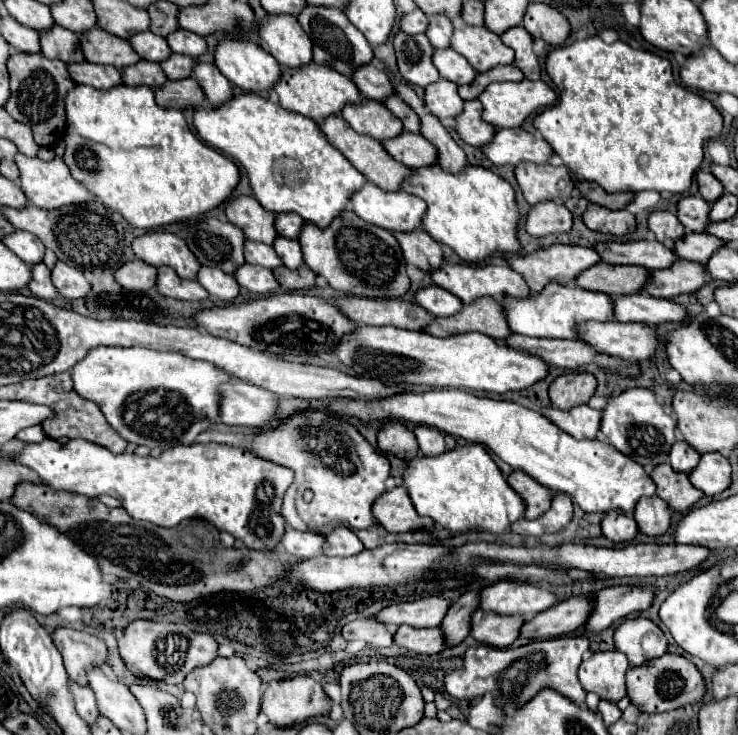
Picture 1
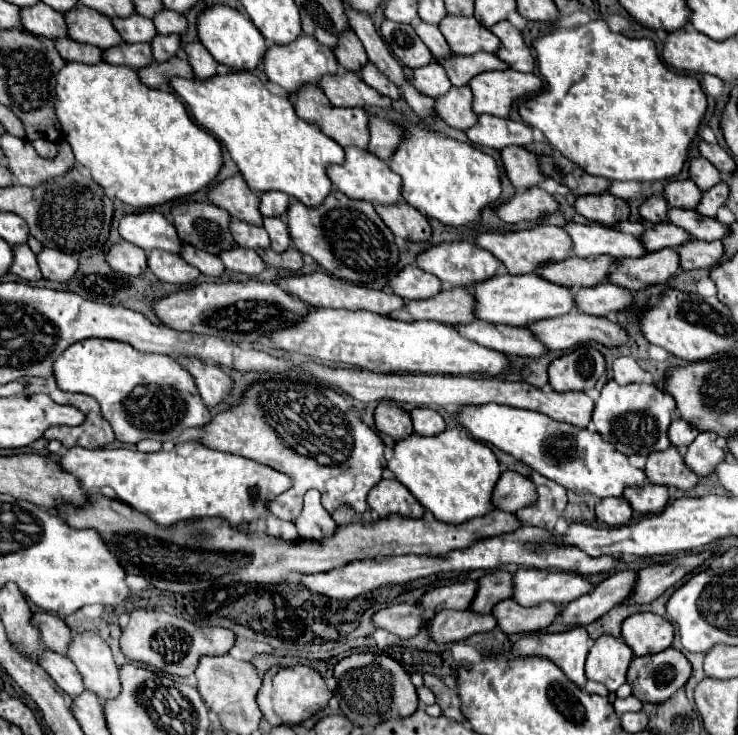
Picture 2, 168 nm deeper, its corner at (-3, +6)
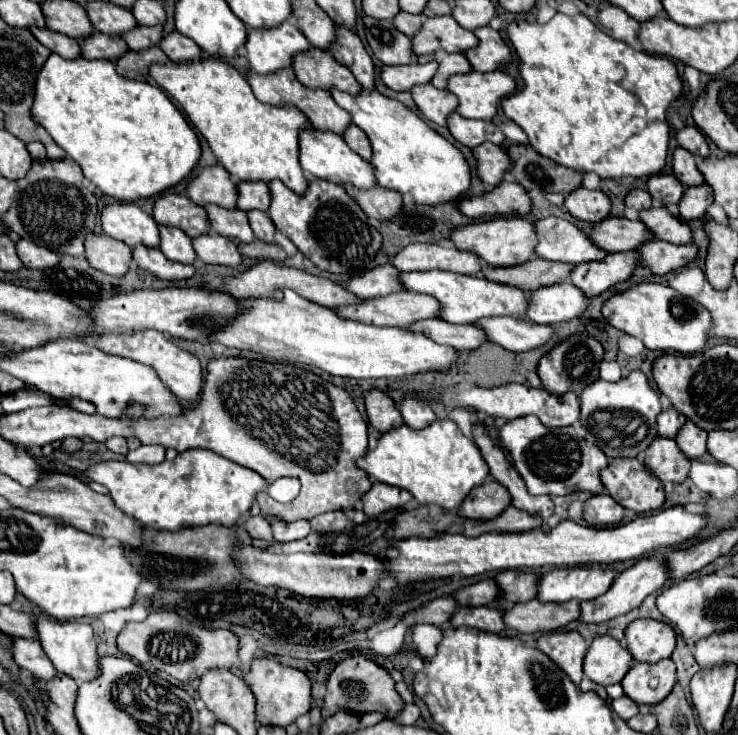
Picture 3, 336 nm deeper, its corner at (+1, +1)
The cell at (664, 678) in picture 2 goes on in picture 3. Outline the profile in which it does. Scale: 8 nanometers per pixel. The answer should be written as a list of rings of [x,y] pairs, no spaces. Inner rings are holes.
[[[661,659],[657,663],[633,663],[621,685],[625,695],[637,705],[655,705],[663,701],[675,685],[675,663]]]

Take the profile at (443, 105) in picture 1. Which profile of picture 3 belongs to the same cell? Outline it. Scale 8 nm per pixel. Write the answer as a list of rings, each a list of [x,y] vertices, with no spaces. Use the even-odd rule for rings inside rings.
[[[411,63],[411,65],[401,65],[401,67],[385,65],[381,79],[393,91],[411,91],[417,85],[431,83],[435,73],[437,73],[437,63],[427,63],[427,65]]]

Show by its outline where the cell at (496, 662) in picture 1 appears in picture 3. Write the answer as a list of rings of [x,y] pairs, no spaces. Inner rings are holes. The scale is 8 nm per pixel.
[[[577,631],[543,635],[537,639],[535,647],[543,651],[549,659],[553,659],[575,685],[581,683],[581,677],[584,675],[583,659],[587,653],[588,643]]]

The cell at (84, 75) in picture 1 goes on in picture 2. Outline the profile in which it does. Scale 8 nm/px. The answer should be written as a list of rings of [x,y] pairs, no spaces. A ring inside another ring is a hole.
[[[55,38],[53,40],[61,58],[65,58],[67,62],[83,62],[83,64],[97,64],[101,62],[101,50],[97,46],[89,46],[89,44],[79,44],[71,38]]]

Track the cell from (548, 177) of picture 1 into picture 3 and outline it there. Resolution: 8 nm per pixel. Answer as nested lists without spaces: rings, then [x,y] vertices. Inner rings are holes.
[[[483,143],[481,147],[473,149],[475,157],[477,157],[477,173],[481,177],[481,181],[489,187],[497,187],[503,183],[503,177],[509,173],[509,169],[513,167],[513,161],[509,161],[511,157],[507,155],[507,151],[499,145],[493,143]]]

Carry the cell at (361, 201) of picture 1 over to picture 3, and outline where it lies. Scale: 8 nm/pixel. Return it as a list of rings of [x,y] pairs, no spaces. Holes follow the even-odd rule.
[[[305,131],[301,135],[301,167],[311,177],[325,179],[337,185],[353,185],[355,189],[373,189],[377,185],[373,165],[349,149],[349,145],[343,141],[343,137],[331,133],[331,131]]]

